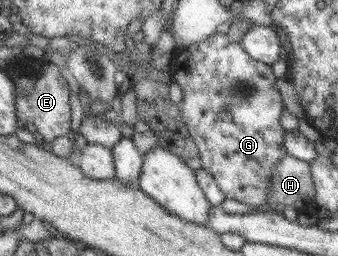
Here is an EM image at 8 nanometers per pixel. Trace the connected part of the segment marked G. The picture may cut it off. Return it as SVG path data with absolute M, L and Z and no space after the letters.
M226 33L211 34L206 40L200 41L194 45L189 45L186 50L175 52L171 64L168 65L167 73L169 74L170 82L176 83L182 89L182 100L176 106L176 112L182 119L186 132L191 136L194 144L197 146L199 159L201 160L201 168L210 173L218 189L224 195L224 199L234 200L244 203L253 208L263 208L266 201L266 194L270 192L269 178L273 164L286 156L286 151L283 145L283 132L285 131L280 124L280 115L284 110L280 93L276 89L276 77L272 74L271 68L263 63L250 58L246 52L242 50L237 42L230 42Z

